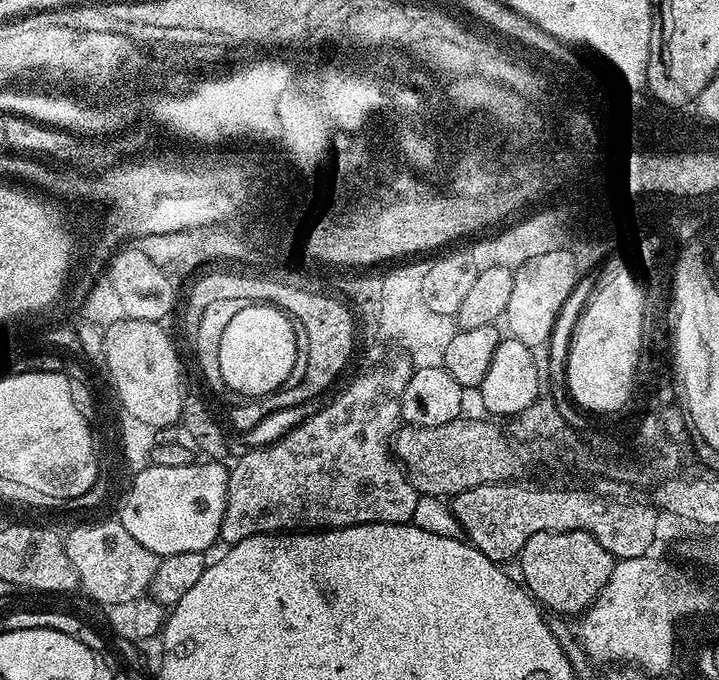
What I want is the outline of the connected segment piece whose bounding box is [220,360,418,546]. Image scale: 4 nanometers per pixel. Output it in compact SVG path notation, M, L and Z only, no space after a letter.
M396 360L393 364L388 362L361 371L361 376L321 412L314 413L309 420L290 429L269 448L252 448L236 465L231 465L220 540L231 546L242 542L242 538L263 532L327 530L349 528L355 524L409 523L418 493L394 455L393 440L402 426L400 399L413 371L414 364L408 360Z

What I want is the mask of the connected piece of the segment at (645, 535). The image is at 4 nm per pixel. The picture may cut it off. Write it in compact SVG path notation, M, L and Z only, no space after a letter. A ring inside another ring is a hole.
M520 483L474 486L474 490L462 490L462 494L451 497L450 505L454 518L460 523L461 533L467 543L486 554L486 558L494 562L505 562L511 556L513 559L513 549L511 552L508 548L496 548L496 540L524 531L524 540L543 532L589 532L616 560L638 558L653 551L656 544L654 522L658 512L651 503L619 504L616 500L591 496L576 488L527 488Z

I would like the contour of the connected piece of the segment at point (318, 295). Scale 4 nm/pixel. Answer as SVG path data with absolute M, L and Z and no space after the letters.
M283 282L280 286L268 284L268 298L263 303L281 308L296 325L297 335L301 336L298 348L307 359L307 371L302 382L289 389L284 388L284 396L280 396L280 405L284 410L291 410L322 395L336 379L345 375L341 364L348 356L348 345L352 340L351 321L345 311L348 305L344 300L332 296L324 292L311 292L308 288L295 288L290 282Z

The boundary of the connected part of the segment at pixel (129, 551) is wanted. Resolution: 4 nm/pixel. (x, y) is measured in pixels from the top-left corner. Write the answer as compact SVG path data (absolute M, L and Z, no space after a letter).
M116 518L74 529L66 536L66 547L79 587L84 587L100 606L140 599L149 591L160 569L161 557L146 550L146 546L142 546L142 542Z

